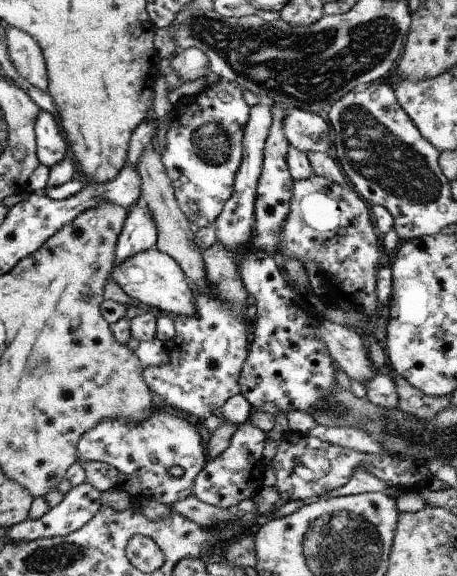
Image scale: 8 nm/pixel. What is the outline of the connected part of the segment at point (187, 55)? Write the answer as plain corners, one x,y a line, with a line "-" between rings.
189,47
177,51
170,59
173,71
184,81
197,81
210,75
210,63
208,57
200,49

